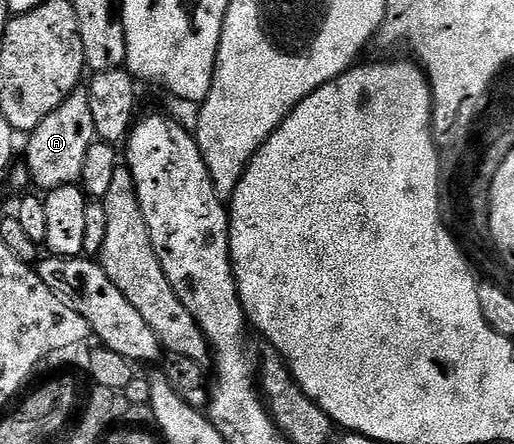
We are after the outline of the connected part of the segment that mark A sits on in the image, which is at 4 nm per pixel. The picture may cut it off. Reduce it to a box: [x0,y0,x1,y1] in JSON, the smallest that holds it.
[25,89,97,192]

